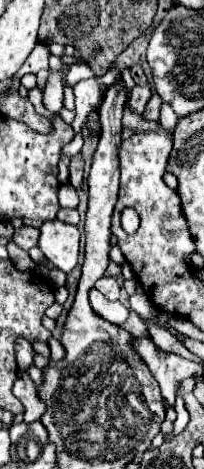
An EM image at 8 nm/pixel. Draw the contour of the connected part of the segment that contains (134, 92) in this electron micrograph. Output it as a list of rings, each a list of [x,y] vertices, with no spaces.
[[[135,86],[135,88],[131,88],[129,106],[133,106],[133,110],[143,114],[149,98],[151,98],[151,86]]]

